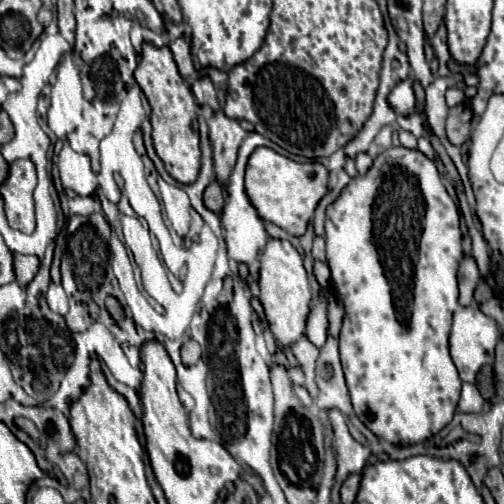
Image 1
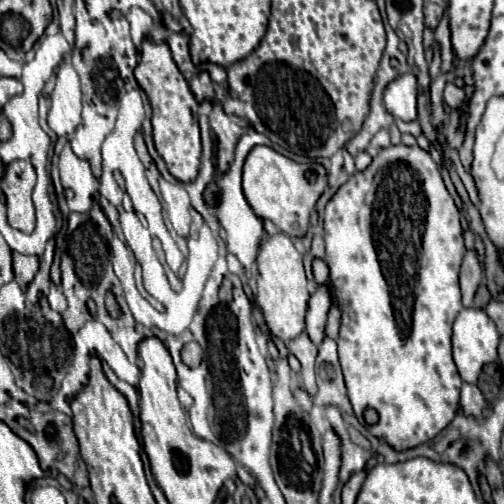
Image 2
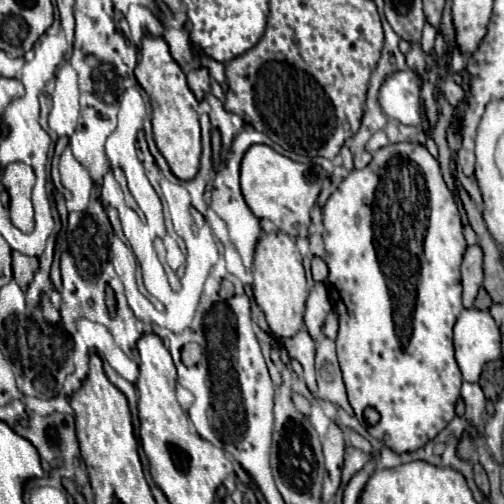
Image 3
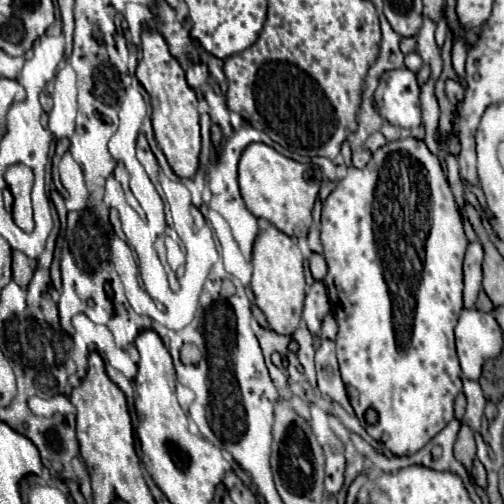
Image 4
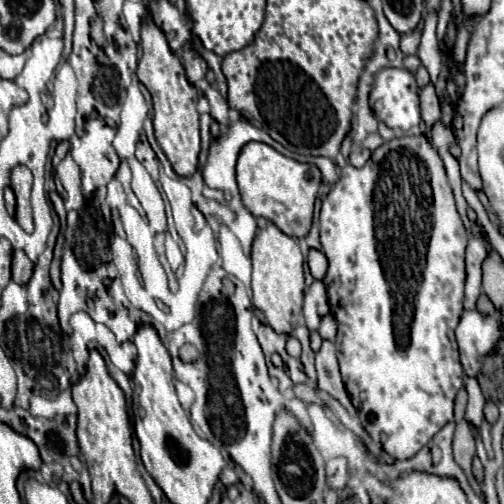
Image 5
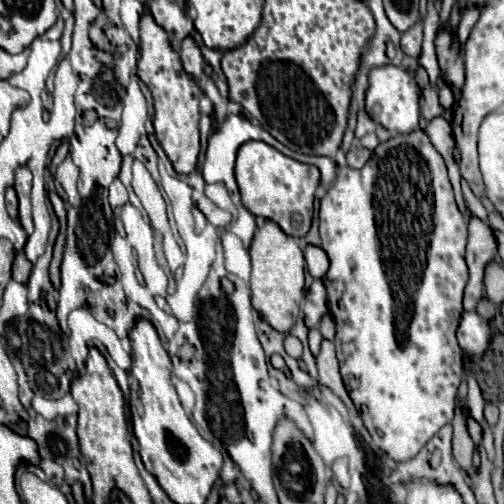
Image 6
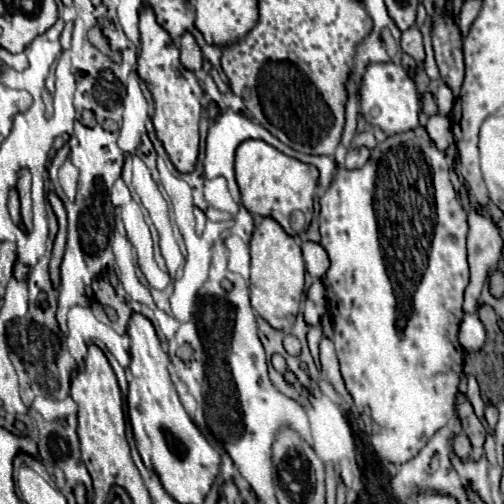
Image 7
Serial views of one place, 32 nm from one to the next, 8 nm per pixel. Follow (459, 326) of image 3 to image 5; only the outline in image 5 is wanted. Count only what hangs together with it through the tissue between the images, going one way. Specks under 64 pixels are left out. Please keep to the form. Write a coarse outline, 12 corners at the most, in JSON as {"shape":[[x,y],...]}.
{"shape":[[464,310],[456,328],[460,360],[476,376],[480,360],[496,350],[494,316]]}

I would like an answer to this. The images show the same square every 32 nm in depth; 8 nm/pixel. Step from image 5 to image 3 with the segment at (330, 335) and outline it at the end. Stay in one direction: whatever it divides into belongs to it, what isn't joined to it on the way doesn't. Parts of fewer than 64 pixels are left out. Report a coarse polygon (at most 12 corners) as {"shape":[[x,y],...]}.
{"shape":[[330,312],[324,320],[324,336],[336,340],[338,320],[336,312]]}

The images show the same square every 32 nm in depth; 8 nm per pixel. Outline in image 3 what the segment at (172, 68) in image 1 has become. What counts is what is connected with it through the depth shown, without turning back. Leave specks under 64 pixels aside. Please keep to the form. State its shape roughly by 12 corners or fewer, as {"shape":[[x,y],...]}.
{"shape":[[146,34],[136,80],[172,174],[200,166],[198,100],[164,38]]}

